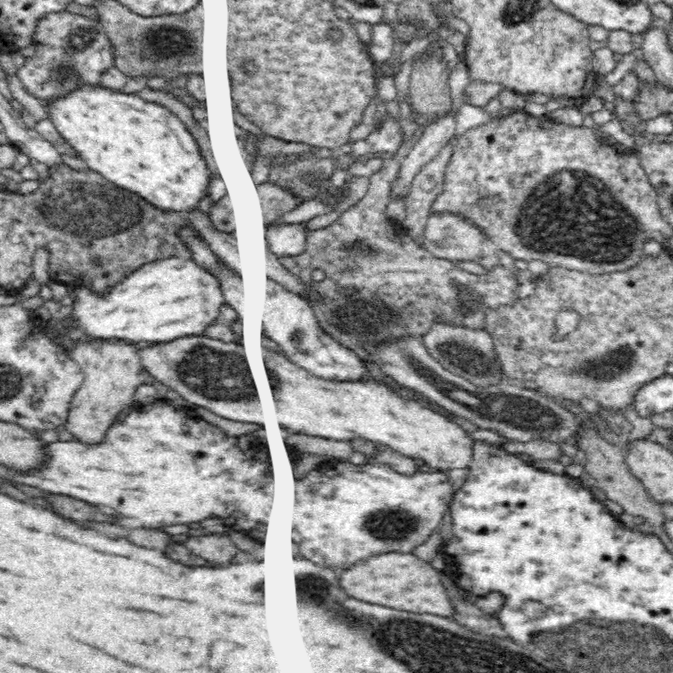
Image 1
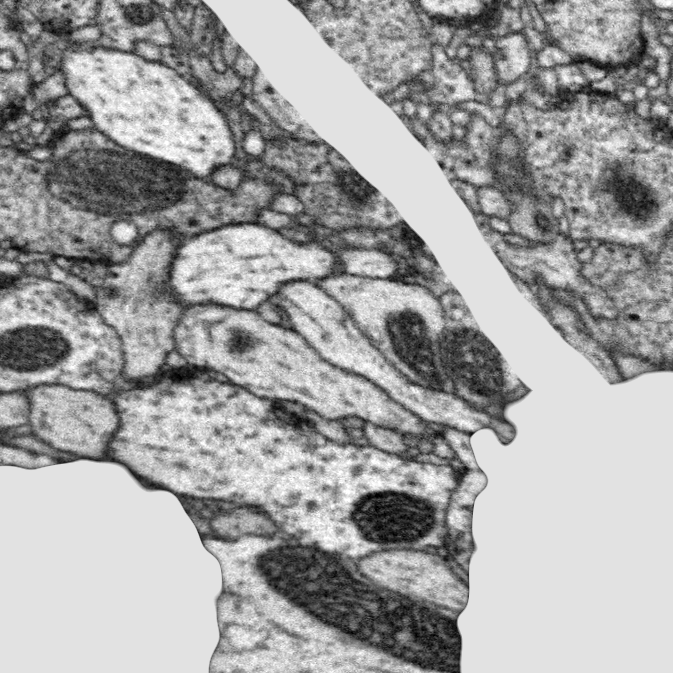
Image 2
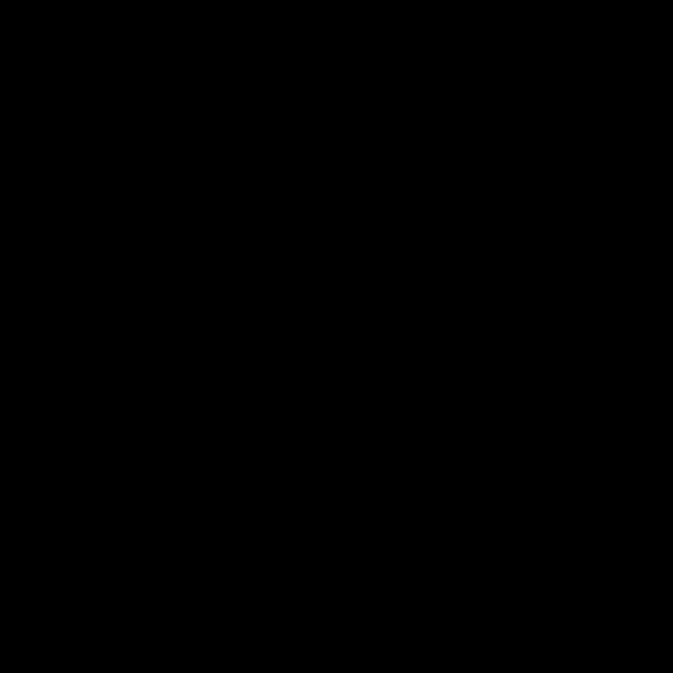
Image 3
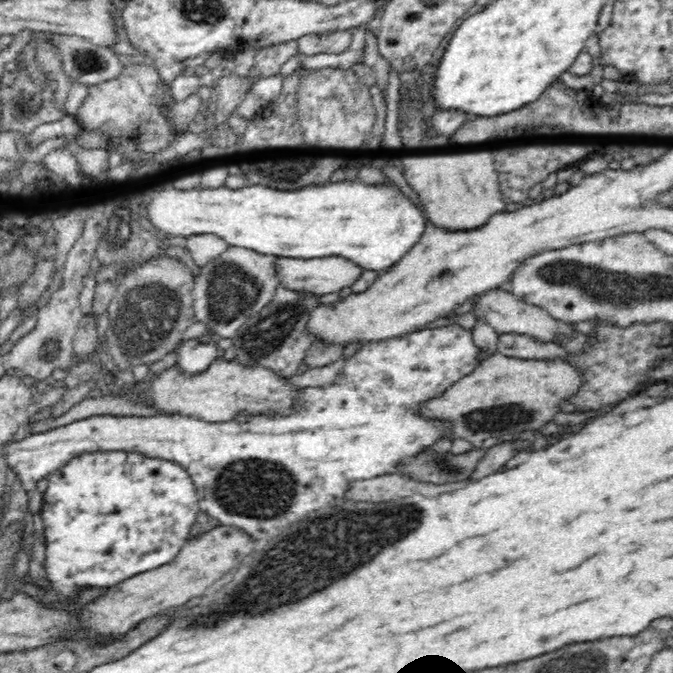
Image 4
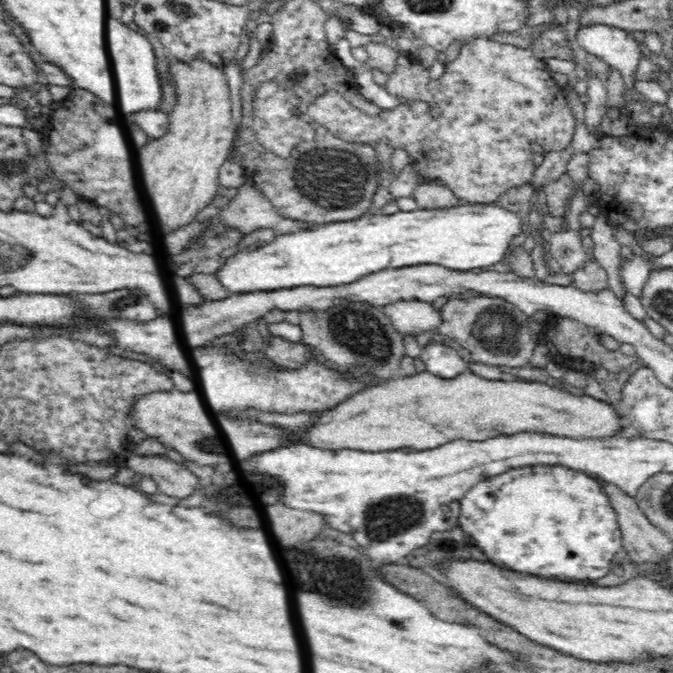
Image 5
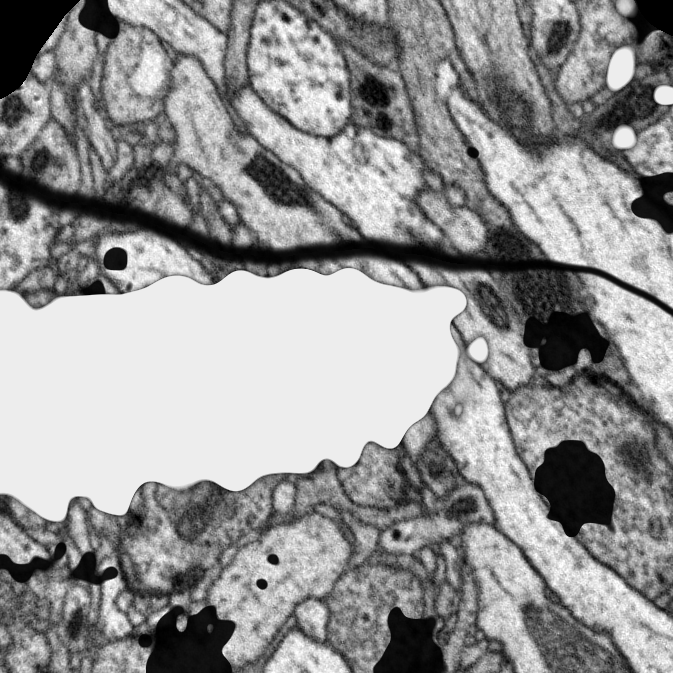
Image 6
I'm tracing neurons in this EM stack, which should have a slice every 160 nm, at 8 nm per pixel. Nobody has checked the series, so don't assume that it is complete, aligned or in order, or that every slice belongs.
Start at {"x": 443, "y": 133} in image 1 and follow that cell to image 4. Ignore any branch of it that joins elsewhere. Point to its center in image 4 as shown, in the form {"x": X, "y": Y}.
{"x": 54, "y": 14}

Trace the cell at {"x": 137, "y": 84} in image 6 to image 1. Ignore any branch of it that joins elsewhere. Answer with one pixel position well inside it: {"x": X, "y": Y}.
{"x": 661, "y": 472}

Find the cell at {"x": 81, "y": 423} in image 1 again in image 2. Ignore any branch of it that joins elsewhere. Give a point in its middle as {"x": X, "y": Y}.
{"x": 145, "y": 324}

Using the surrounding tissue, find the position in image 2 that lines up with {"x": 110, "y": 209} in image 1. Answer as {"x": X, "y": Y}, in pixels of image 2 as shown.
{"x": 134, "y": 185}

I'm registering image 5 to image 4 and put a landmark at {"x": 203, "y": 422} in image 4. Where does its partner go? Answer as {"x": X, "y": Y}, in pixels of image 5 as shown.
{"x": 439, "y": 440}

